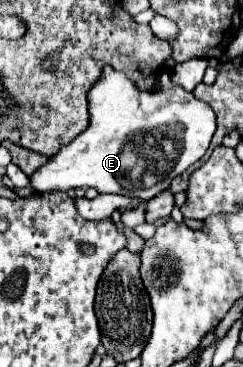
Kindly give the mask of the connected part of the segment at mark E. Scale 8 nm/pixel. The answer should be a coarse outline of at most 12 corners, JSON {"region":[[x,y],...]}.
{"region":[[106,67],[90,127],[30,175],[44,193],[166,191],[216,119]]}

